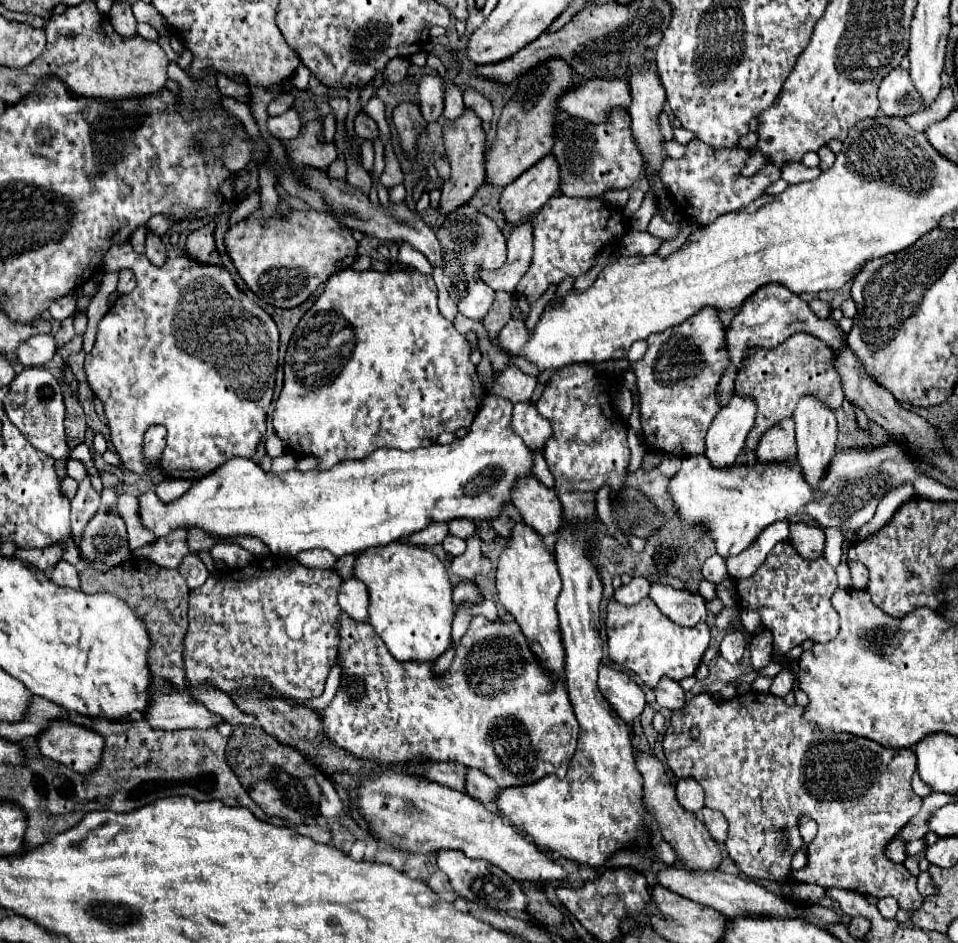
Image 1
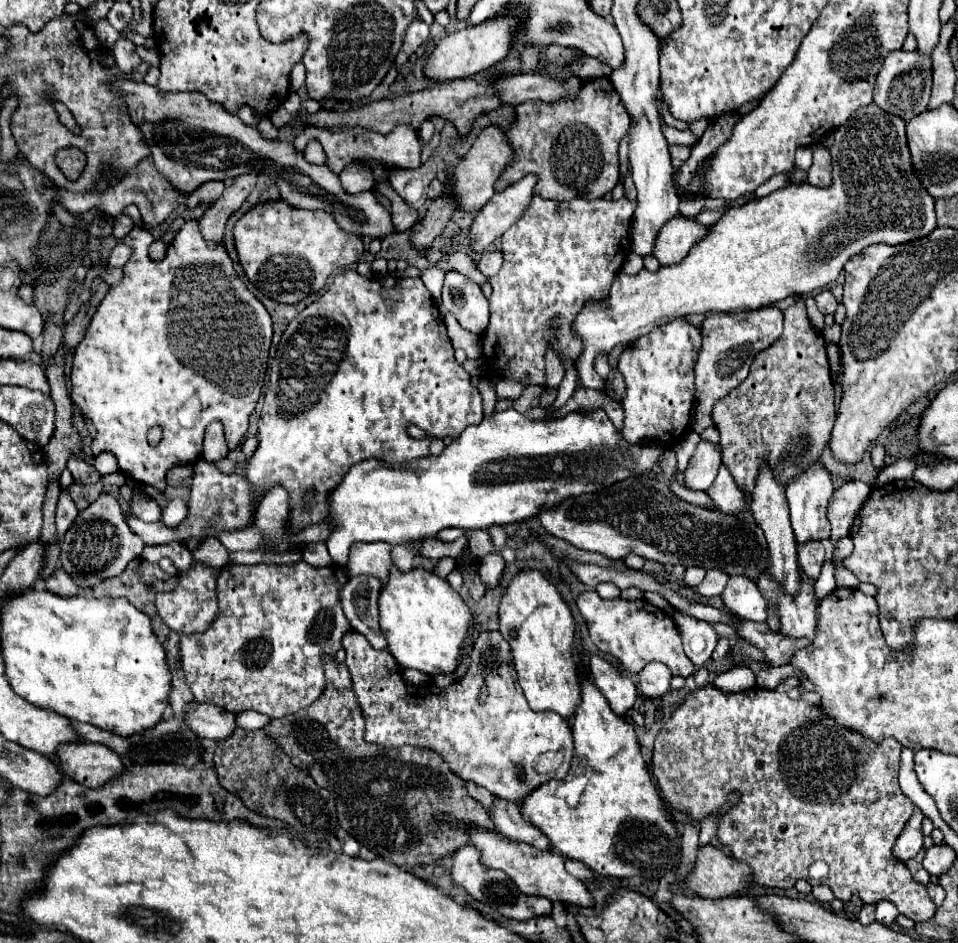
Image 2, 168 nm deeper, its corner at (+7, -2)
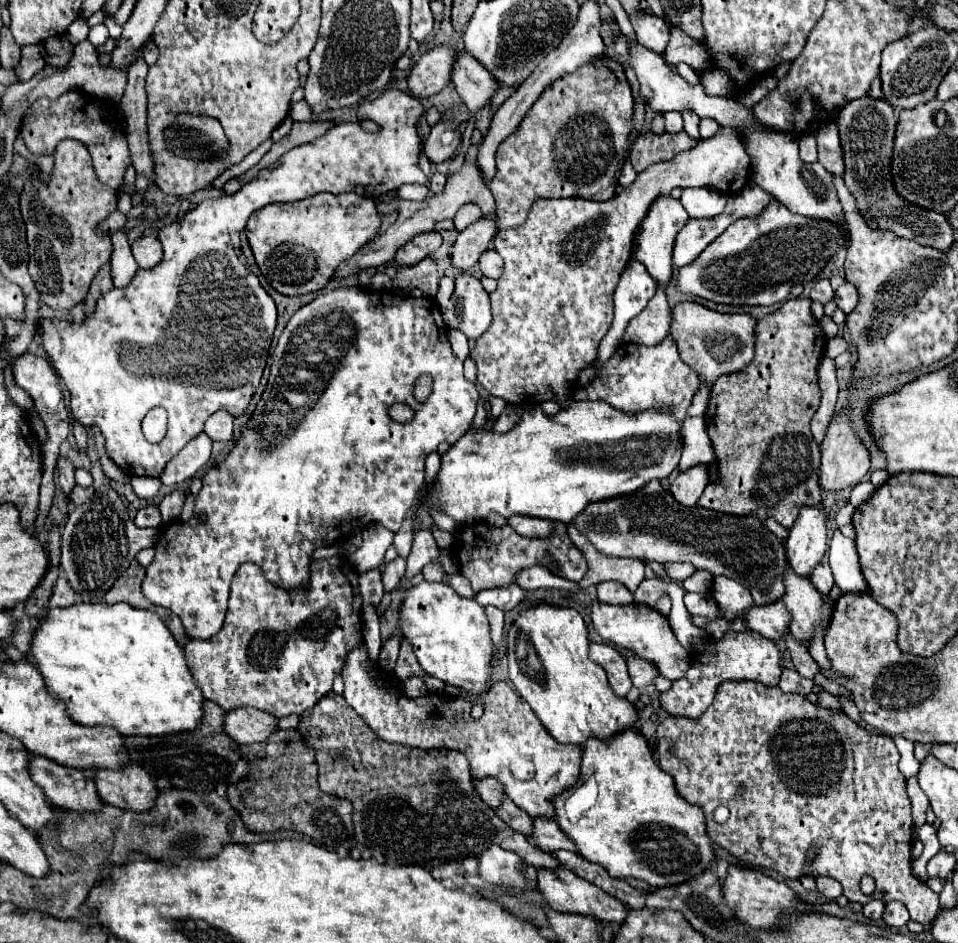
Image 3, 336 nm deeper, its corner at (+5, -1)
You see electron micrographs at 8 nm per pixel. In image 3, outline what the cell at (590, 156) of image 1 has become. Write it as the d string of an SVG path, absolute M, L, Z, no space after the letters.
M600 55L598 59L590 59L590 63L584 63L584 67L580 67L578 71L564 75L562 79L556 79L554 83L550 83L550 87L546 87L542 91L542 95L538 97L538 101L528 109L526 117L522 119L520 127L502 141L502 145L498 147L496 153L496 165L498 171L494 175L494 179L488 183L494 199L496 199L496 213L498 213L498 227L500 229L514 229L520 227L526 221L526 215L530 211L530 207L534 205L534 201L538 199L552 199L552 197L582 197L582 199L592 199L592 201L606 201L610 197L616 195L616 185L618 185L618 175L624 167L624 161L628 159L630 153L630 135L632 135L632 115L634 115L634 99L632 99L632 91L630 85L626 81L624 75L624 67L616 61L616 59L606 59L606 55Z

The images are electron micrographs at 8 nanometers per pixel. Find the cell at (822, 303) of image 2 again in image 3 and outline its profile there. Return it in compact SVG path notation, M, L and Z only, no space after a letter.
M846 281L846 283L840 285L840 289L836 291L834 301L836 301L836 305L838 305L846 315L850 315L850 313L854 311L854 307L858 305L858 289L856 289L852 283Z

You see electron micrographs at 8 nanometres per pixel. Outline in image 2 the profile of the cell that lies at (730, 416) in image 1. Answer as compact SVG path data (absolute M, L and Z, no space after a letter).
M700 440L694 458L690 460L684 480L690 490L708 490L722 466L722 450L720 446Z

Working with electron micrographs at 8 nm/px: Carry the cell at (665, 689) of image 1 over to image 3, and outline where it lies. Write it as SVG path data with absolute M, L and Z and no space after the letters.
M628 655L628 657L626 657L626 663L628 663L630 679L632 679L632 683L634 683L638 689L644 689L644 687L652 685L654 679L660 675L658 669L656 669L650 661L638 659L636 655Z

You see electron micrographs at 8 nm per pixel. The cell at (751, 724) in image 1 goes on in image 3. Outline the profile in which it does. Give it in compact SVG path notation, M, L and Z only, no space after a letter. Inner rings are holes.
M724 681L718 687L718 693L714 697L714 703L706 709L706 713L700 719L686 719L686 717L668 717L658 725L658 765L670 773L674 777L676 789L678 793L688 801L688 803L698 803L704 813L706 813L706 821L708 821L708 835L710 839L720 845L722 849L730 851L734 857L742 859L744 863L758 867L758 869L766 869L772 873L778 873L782 877L788 879L798 879L798 875L802 873L804 861L806 861L806 851L810 847L810 843L818 843L820 845L820 853L816 855L814 861L814 871L826 877L832 877L836 881L842 883L844 887L844 895L848 897L848 901L852 903L868 903L872 899L880 899L884 903L888 901L902 901L908 911L910 917L922 925L930 925L932 919L936 917L940 903L938 903L938 893L934 893L926 883L922 883L920 879L916 879L912 875L912 841L914 841L914 823L912 823L912 811L910 811L910 799L906 795L906 779L904 775L898 771L898 759L900 753L894 745L894 741L886 735L876 735L876 733L866 733L862 727L858 727L846 713L842 711L832 711L832 709L824 709L820 705L810 703L806 697L794 695L794 693L784 693L780 687L768 687L762 683L754 683L754 681ZM718 805L724 805L730 809L730 817L726 823L716 823L712 813ZM864 875L874 877L876 881L876 891L872 895L864 895L860 891L860 879Z

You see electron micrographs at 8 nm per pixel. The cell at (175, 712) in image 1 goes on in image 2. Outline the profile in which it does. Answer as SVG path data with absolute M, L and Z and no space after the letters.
M192 702L188 704L188 710L184 712L184 724L200 738L208 740L224 740L228 738L236 724L234 724L234 714L226 712L224 708L216 708L212 704L200 704Z

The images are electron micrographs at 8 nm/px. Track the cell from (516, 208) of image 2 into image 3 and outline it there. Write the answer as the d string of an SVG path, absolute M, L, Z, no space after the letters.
M478 219L464 231L460 231L454 249L452 249L452 267L460 271L468 271L472 265L478 263L480 255L486 251L486 245L494 239L498 233L498 225L494 219Z

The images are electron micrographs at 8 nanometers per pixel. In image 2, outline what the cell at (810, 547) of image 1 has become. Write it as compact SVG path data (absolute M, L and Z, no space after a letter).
M808 540L808 544L798 544L798 564L806 576L818 578L824 562L824 548L818 540Z

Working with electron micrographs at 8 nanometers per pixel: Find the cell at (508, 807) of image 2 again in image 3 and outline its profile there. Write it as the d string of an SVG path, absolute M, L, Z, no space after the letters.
M534 819L534 835L532 839L536 841L536 845L542 851L558 851L558 849L568 849L568 851L576 851L572 839L568 839L568 835L562 833L562 829L558 827L558 823L554 819Z

